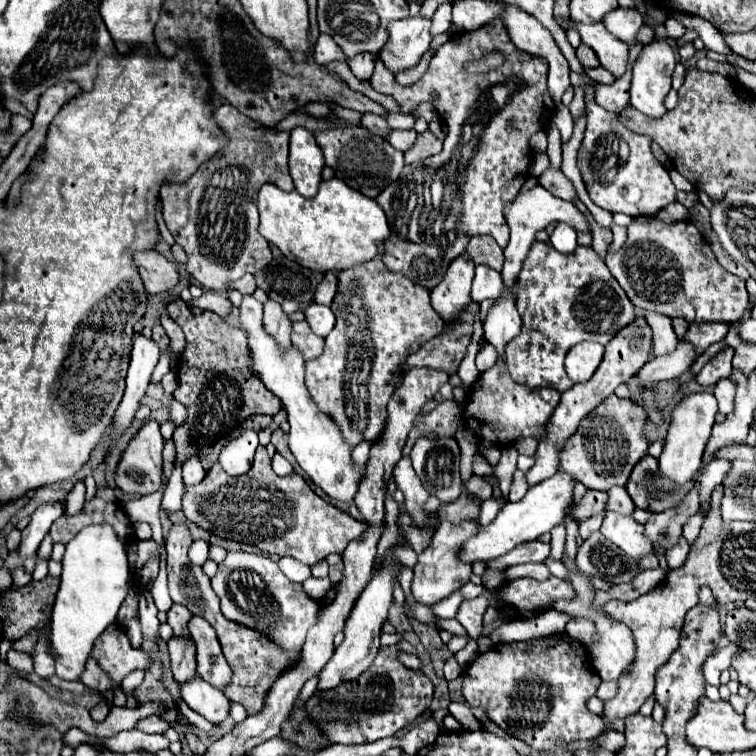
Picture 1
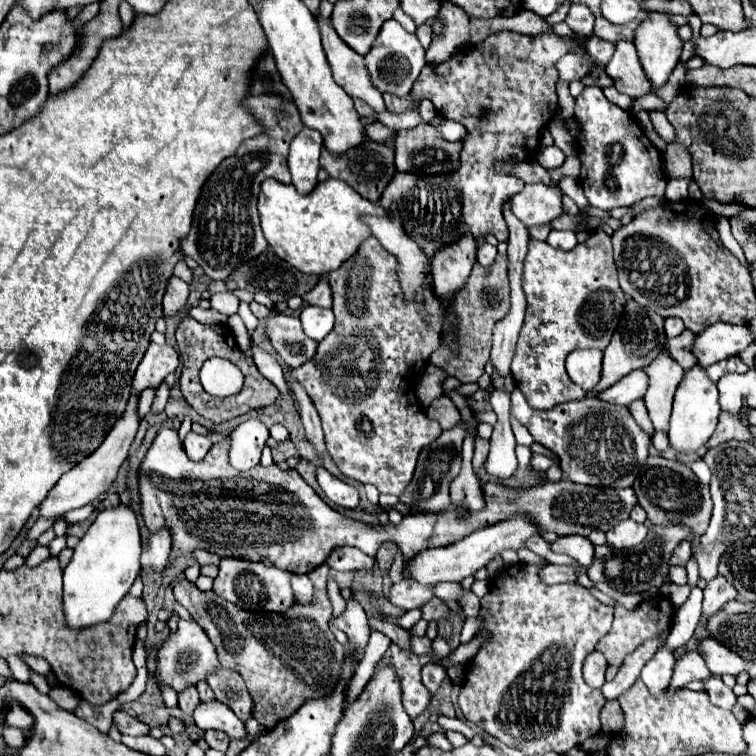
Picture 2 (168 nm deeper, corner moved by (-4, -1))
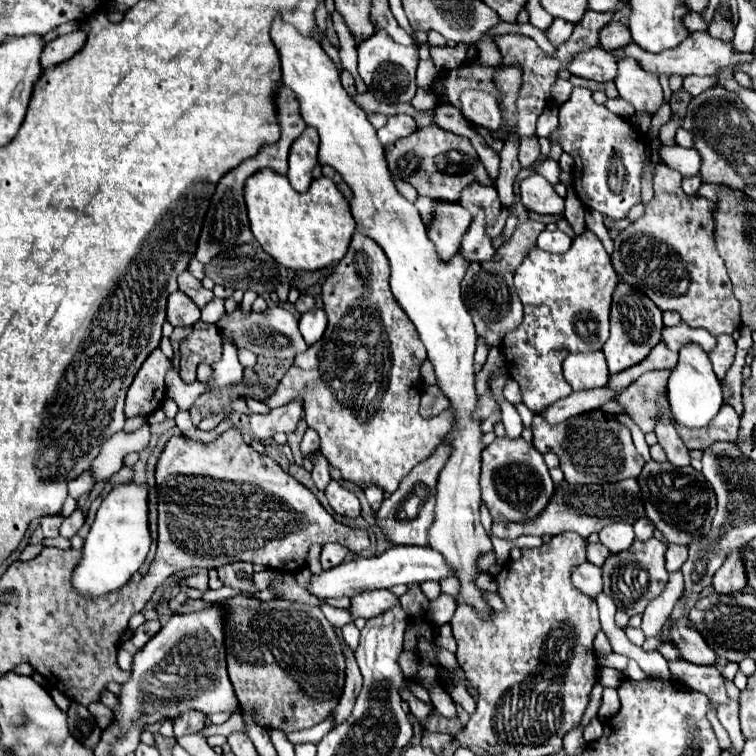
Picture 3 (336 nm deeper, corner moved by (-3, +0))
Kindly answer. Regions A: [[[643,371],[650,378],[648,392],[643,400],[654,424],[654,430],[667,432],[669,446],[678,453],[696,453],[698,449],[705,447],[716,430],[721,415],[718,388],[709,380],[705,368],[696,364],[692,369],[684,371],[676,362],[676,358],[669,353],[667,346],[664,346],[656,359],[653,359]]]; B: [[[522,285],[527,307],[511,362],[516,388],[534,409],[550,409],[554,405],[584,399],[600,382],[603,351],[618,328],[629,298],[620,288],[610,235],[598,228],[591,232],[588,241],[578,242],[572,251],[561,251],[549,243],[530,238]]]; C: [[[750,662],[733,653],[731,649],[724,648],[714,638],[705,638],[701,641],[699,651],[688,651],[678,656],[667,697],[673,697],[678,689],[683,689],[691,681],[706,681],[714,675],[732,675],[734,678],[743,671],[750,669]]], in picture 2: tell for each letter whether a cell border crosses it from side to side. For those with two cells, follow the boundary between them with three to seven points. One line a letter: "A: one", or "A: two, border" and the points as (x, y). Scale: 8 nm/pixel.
A: two, border (685, 371), (677, 384), (672, 398), (668, 417), (668, 431)
B: two, border (602, 352), (597, 347), (576, 348), (564, 359), (564, 367), (568, 377), (588, 392)
C: two, border (699, 651), (703, 661), (713, 675)

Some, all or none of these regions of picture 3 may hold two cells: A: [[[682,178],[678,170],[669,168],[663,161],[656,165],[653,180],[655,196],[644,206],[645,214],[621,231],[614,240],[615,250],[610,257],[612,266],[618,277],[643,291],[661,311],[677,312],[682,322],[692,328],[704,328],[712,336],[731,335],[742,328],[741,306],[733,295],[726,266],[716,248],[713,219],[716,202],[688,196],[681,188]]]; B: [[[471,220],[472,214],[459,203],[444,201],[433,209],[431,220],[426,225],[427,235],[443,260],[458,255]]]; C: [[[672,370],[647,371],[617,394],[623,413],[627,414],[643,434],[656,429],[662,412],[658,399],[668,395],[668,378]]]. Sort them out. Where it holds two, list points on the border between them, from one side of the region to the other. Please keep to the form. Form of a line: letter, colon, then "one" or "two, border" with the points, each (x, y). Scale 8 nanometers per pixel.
A: one
B: one
C: one

